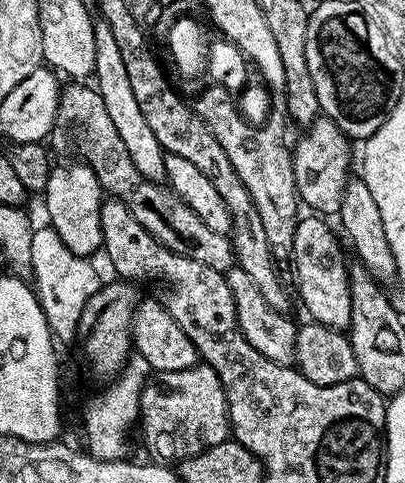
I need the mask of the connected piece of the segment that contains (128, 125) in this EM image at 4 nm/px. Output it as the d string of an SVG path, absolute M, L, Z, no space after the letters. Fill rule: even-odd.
M97 17L93 24L95 59L94 59L94 89L102 96L102 104L106 104L106 113L118 128L118 136L122 136L122 145L130 155L130 160L138 172L151 182L163 183L167 179L166 164L164 163L165 148L158 144L158 136L146 124L146 116L142 116L142 108L138 108L138 100L130 88L130 79L127 76L126 68L122 64L122 51L114 40L114 32L110 32L110 24L106 20Z

